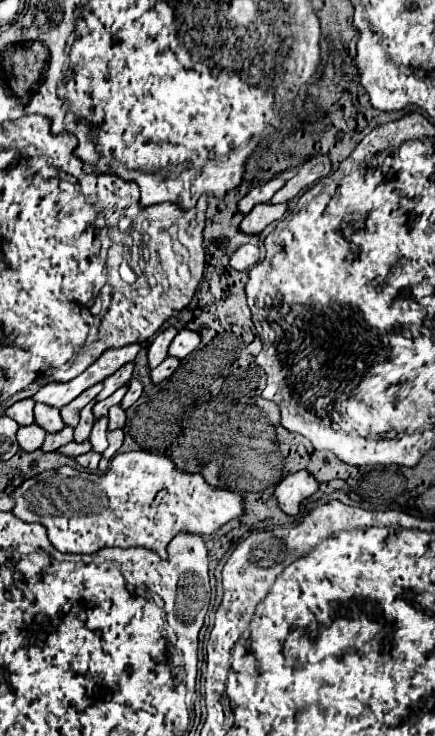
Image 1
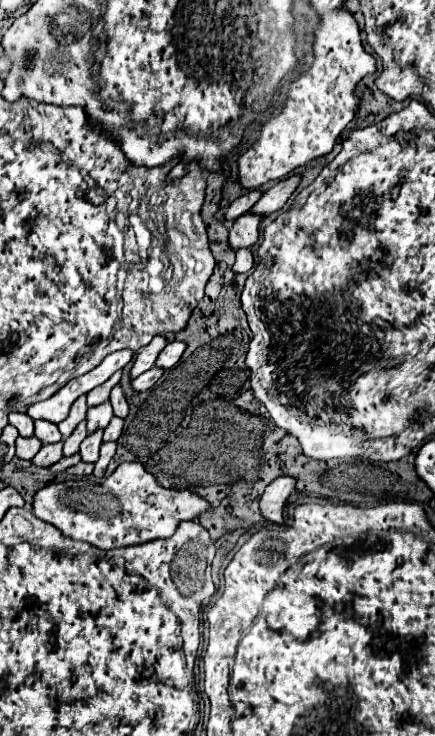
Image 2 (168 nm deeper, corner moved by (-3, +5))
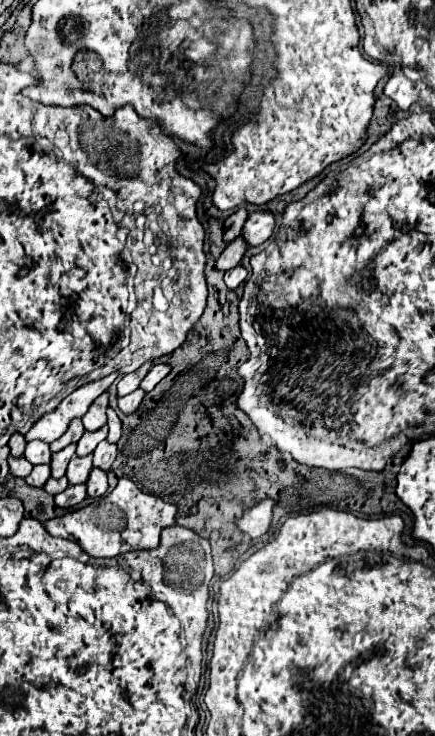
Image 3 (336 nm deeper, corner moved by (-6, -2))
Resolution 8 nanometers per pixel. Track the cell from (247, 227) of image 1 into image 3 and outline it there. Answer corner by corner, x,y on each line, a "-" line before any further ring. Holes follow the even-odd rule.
241,237
235,239
235,241
229,243
229,245
225,247
225,251
219,255
219,259
215,261
215,269
219,269
219,271
229,271
229,269
237,267
239,261
241,261
241,257
243,257
243,253
245,253
245,249
247,249
247,243
245,243

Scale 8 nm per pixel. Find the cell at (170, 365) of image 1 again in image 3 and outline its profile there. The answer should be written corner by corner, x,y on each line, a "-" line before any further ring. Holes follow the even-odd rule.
135,389
131,395
119,397
119,399
117,399
117,405
119,405
119,409
121,409
125,415
131,415
131,413
135,413
135,411
139,409
143,397
145,397
145,393
139,391
139,389

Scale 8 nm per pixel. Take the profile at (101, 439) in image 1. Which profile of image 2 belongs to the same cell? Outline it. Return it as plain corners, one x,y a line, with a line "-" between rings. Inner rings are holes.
96,430
92,434
88,434
88,438
82,442
80,446
80,454
84,462
96,462
100,456
100,446
102,446
102,434
104,430

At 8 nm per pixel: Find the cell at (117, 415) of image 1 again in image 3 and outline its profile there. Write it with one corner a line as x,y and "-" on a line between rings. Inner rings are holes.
101,441
93,451
93,467
109,471
111,463
115,461
115,455
117,455
117,447
107,441

